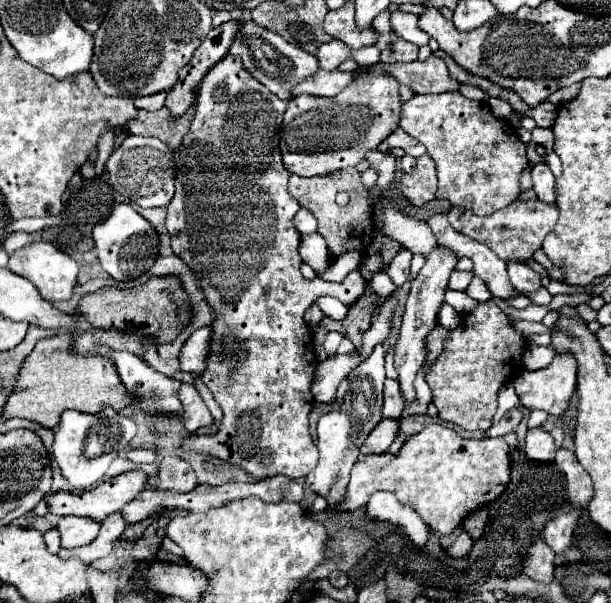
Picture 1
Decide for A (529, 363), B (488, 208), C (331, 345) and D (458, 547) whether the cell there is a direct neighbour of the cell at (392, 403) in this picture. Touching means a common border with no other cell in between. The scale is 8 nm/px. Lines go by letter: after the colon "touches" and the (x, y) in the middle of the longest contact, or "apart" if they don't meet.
A: apart
B: apart
C: apart
D: apart

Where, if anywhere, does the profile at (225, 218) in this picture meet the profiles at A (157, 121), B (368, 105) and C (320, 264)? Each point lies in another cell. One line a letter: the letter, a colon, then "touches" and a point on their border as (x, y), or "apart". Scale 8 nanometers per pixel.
A: touches (189, 125)
B: touches (279, 141)
C: touches (298, 250)

